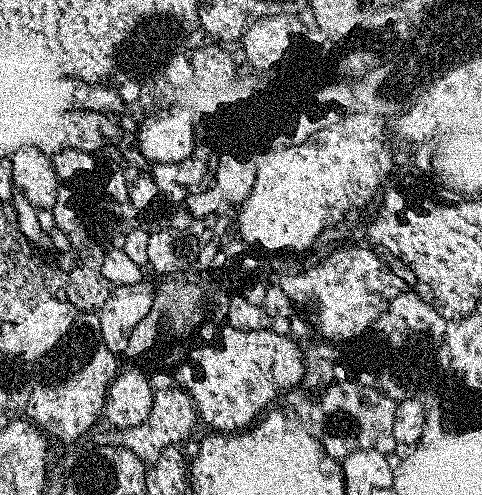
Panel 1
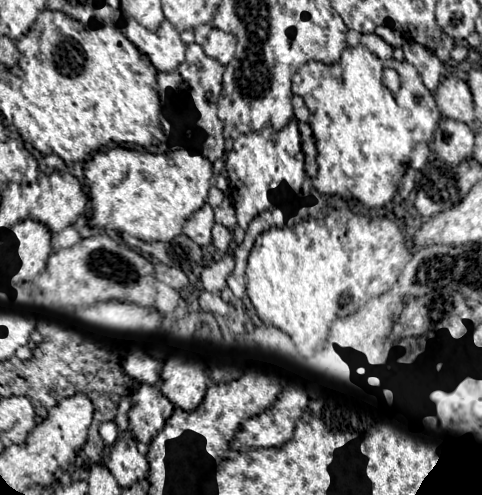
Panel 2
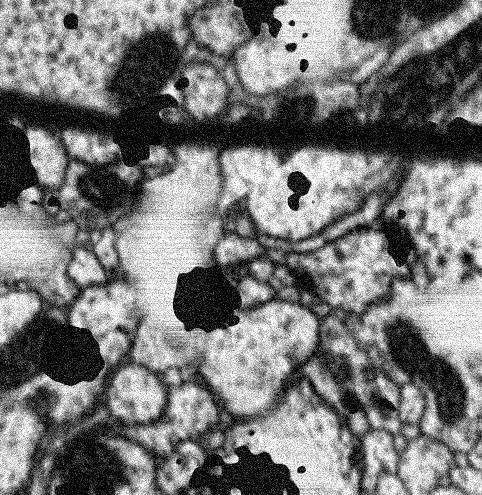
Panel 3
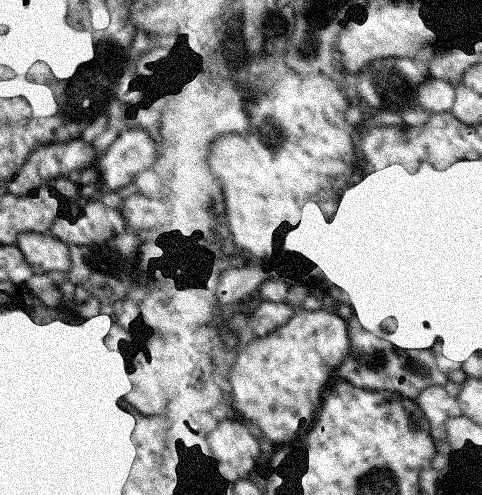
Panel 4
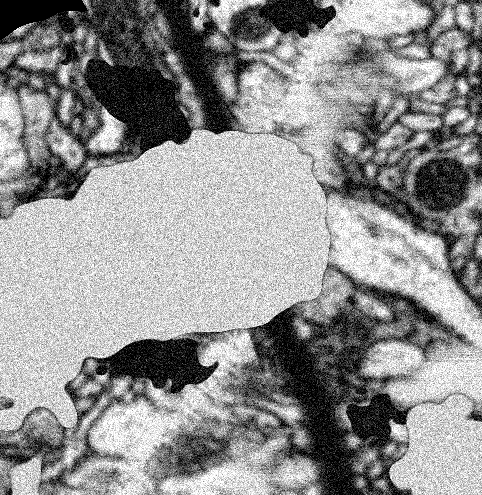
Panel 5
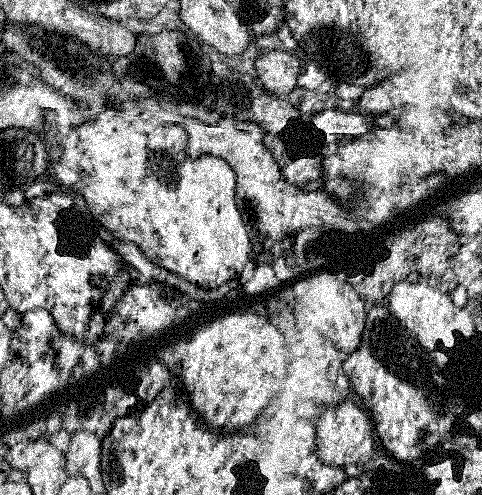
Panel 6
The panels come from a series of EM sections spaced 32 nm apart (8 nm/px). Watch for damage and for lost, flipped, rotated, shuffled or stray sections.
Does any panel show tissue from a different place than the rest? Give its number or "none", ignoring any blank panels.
5

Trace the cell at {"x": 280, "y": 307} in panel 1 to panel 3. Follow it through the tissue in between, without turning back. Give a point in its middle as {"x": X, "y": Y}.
{"x": 284, "y": 276}

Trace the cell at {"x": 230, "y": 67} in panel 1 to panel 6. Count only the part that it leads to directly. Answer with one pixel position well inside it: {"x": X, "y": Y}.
{"x": 276, "y": 71}

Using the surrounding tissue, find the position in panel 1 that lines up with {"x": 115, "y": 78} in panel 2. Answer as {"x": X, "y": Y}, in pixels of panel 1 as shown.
{"x": 306, "y": 482}

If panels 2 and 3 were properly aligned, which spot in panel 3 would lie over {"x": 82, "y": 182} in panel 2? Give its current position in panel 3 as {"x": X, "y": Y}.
{"x": 217, "y": 407}

